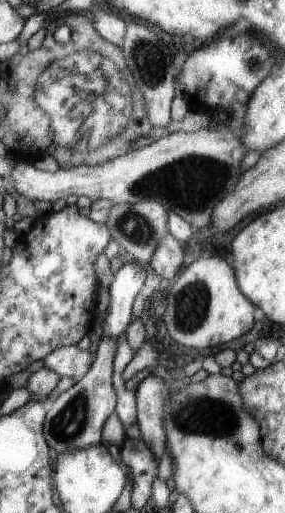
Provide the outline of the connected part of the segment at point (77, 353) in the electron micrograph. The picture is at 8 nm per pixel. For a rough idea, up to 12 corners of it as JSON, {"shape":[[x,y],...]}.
{"shape":[[55,349],[43,364],[78,381],[93,368],[90,350]]}

